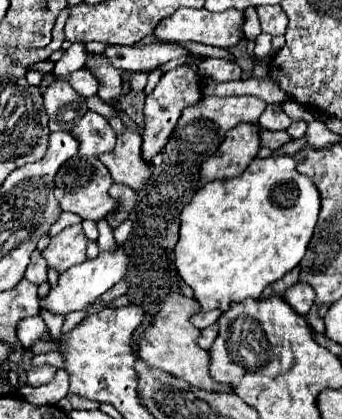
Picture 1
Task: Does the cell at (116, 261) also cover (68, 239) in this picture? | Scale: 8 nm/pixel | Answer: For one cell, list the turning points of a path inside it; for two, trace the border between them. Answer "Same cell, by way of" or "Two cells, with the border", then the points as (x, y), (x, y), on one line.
Two cells, with the border (61, 274), (64, 271), (70, 270), (70, 267), (74, 267), (74, 265), (79, 265), (80, 263), (83, 263), (85, 260), (87, 260)

